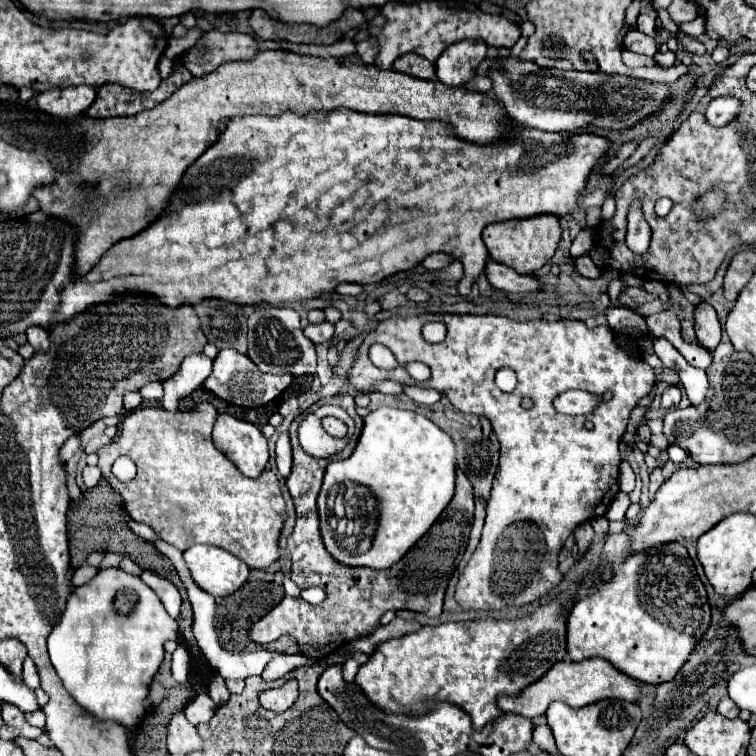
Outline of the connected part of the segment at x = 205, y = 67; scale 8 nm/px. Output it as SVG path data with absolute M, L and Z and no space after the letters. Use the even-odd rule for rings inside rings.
M204 33L194 47L180 55L182 65L194 75L202 77L212 73L218 65L228 61L250 61L258 53L258 43L254 37L244 33Z

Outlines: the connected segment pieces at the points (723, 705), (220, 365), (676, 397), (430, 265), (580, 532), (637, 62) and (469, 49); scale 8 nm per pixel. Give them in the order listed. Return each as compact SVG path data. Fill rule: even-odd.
M724 697L720 701L720 705L718 705L718 713L722 713L724 717L738 717L740 709L738 709L738 705L730 697Z
M222 349L218 353L218 357L214 359L214 371L204 381L204 389L214 393L216 397L220 397L222 401L253 409L262 407L266 403L270 403L272 399L276 399L290 385L290 381L292 381L290 375L266 375L266 373L262 373L250 361L248 355L242 355L236 349Z
M670 385L664 393L662 393L662 407L664 409L672 409L680 403L680 389L678 385Z
M434 253L434 255L430 255L430 258L424 259L424 261L422 261L422 265L424 265L426 269L440 271L440 269L444 269L444 265L451 262L449 255L445 255L445 257L448 260L444 260L444 253Z
M590 521L582 523L582 527L578 527L578 529L574 531L574 535L576 535L576 545L578 545L578 549L580 549L580 557L582 557L582 555L588 551L592 539L594 539L594 529L592 529Z
M622 49L622 61L624 65L628 67L642 67L642 65L654 65L654 61L646 55L640 55L640 53L632 53L632 51L626 51Z
M466 39L450 45L436 59L436 77L448 87L460 87L474 77L476 67L486 57L488 45L484 41Z

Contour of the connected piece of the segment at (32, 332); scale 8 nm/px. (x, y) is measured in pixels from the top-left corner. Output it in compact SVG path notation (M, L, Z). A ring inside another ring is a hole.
M30 327L26 331L28 335L28 343L38 351L38 353L46 353L48 347L50 347L50 337L48 337L48 331L42 329L42 327Z

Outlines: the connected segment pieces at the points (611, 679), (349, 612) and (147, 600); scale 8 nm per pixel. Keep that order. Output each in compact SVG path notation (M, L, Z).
M584 659L580 663L562 661L562 663L556 663L542 679L534 681L526 689L522 689L522 693L518 693L516 697L508 697L508 695L498 697L498 709L502 709L504 713L512 711L512 713L532 719L532 717L544 715L552 701L564 701L570 707L584 707L584 705L596 703L600 699L636 701L638 695L640 695L638 683L602 659Z
M332 395L330 399L322 399L322 403L332 403L344 407L348 413L352 411L352 419L356 421L356 433L348 441L348 445L332 457L326 459L316 459L310 457L298 443L298 425L302 423L304 415L298 415L292 425L290 425L290 443L292 443L292 455L294 455L294 465L292 473L286 479L288 491L294 499L296 505L296 527L294 533L288 539L288 549L292 553L292 573L290 579L296 581L296 585L302 589L308 587L320 587L326 591L326 599L320 605L310 605L302 599L292 599L284 597L280 605L276 605L266 617L262 617L258 623L252 625L250 637L256 643L270 643L276 641L282 635L290 635L298 641L300 653L312 659L322 661L330 653L338 651L344 643L354 641L358 637L370 635L382 617L382 613L390 609L408 609L408 611L418 611L428 617L440 617L442 613L442 599L444 591L448 587L448 581L452 577L452 567L456 567L464 555L466 541L470 535L472 519L474 519L474 495L472 495L472 485L468 477L456 469L456 493L450 501L450 505L442 511L442 515L436 519L436 523L430 527L430 531L390 569L368 569L368 567L346 567L338 565L322 549L322 537L318 533L318 509L316 509L316 497L318 489L322 485L324 469L330 461L346 459L358 441L358 433L362 431L362 417L356 413L356 403L352 395Z
M108 567L100 569L88 583L72 589L62 619L48 637L48 653L64 687L86 711L98 719L112 719L124 727L134 727L144 717L142 703L148 695L148 685L164 659L164 641L178 639L178 623L166 613L158 595L140 577L118 567Z

